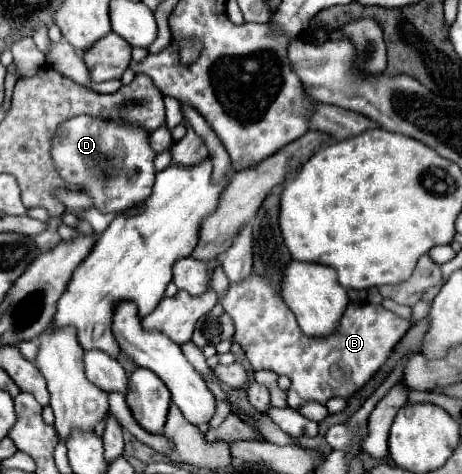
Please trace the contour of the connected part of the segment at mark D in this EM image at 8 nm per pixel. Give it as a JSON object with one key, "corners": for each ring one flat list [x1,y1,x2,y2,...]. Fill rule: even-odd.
{"corners":[[76,116,58,128,52,140,52,158,62,180,90,194,94,200,94,206,100,212,120,212,120,208,134,208,142,204,152,192,154,174,156,174,152,162,156,154,150,148,148,136,150,134,146,134,146,130,140,130,138,126,118,126,114,122,104,122,90,116]]}

